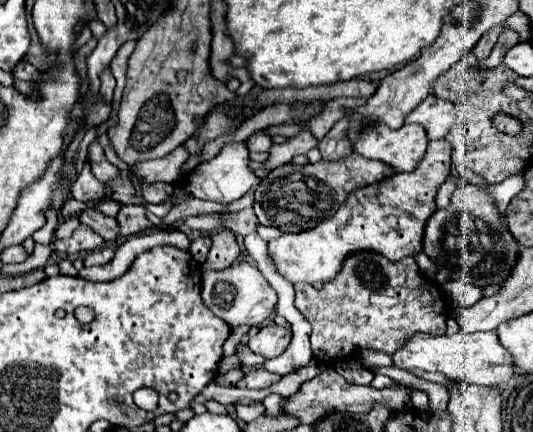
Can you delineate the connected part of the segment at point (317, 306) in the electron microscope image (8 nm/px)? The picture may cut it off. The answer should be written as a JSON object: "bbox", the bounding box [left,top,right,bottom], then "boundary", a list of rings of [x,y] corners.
{"bbox":[296,253,448,363],"boundary":[[[378,253],[350,255],[350,259],[344,261],[344,267],[338,279],[326,283],[320,291],[316,291],[308,283],[296,283],[296,309],[312,325],[312,333],[310,333],[312,357],[320,363],[344,359],[366,349],[392,355],[396,349],[400,349],[402,343],[406,343],[416,333],[444,335],[446,319],[448,319],[448,301],[440,295],[436,287],[434,287],[434,297],[432,297],[430,285],[426,285],[420,271],[416,273],[414,257],[404,257],[402,261],[392,263],[392,261],[386,261]]]}

